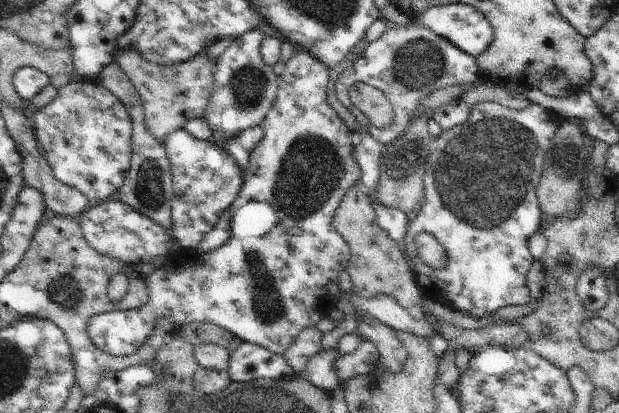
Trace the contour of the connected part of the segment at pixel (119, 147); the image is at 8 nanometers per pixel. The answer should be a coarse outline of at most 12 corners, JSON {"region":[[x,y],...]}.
{"region":[[99,81],[34,115],[60,183],[92,204],[130,169],[136,115]]}

